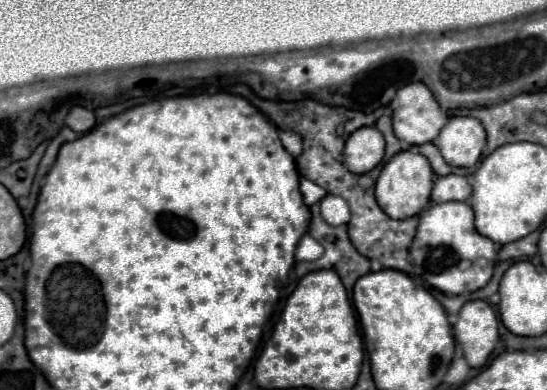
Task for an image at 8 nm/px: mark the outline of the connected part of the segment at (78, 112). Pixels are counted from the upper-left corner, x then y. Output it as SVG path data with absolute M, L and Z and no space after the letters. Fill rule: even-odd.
M73 107L65 119L67 127L71 127L75 133L87 133L95 127L95 115L93 111L87 111L83 107Z

